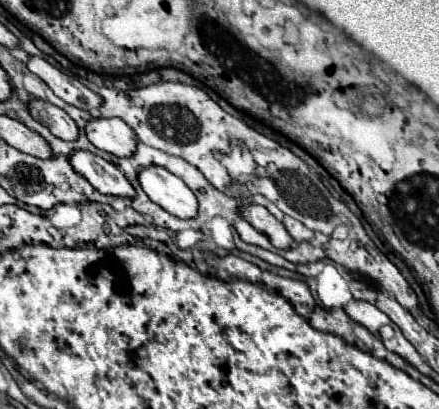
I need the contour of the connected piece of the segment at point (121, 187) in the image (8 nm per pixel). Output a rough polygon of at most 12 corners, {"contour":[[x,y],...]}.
{"contour":[[88,151],[70,163],[100,193],[134,199],[136,189],[114,163]]}

